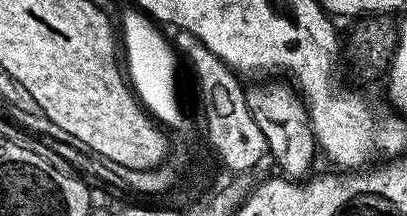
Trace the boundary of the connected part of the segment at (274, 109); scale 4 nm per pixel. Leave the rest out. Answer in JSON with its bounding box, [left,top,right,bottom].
[246,82,316,181]

